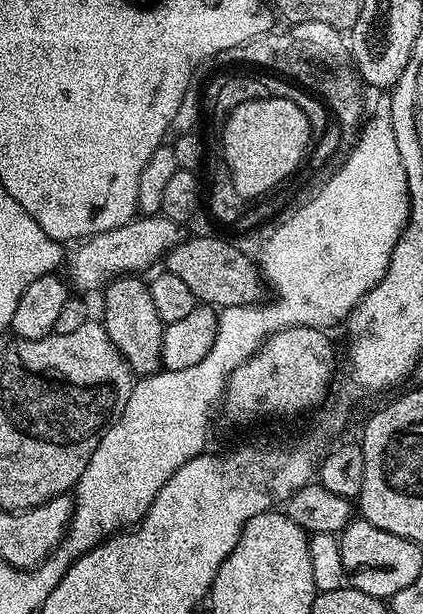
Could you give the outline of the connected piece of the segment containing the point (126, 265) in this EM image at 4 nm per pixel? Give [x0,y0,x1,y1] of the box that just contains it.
[68,213,184,291]

